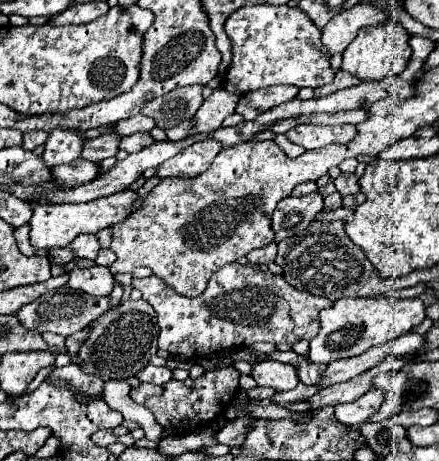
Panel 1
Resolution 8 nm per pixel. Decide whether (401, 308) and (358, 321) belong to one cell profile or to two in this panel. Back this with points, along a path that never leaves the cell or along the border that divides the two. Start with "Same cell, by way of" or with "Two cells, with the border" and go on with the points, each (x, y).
Same cell, by way of (358, 320)

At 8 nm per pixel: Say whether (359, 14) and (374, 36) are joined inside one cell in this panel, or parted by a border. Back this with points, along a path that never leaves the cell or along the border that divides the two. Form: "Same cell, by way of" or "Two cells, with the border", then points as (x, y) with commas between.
Two cells, with the border (343, 54), (362, 29), (369, 26), (383, 25), (389, 18)

